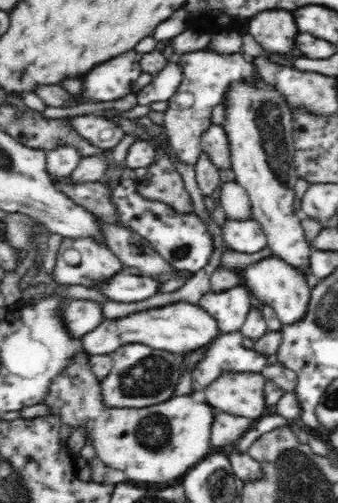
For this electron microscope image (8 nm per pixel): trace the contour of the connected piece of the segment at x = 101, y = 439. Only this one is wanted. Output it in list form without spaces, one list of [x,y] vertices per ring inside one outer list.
[[[85,350],[76,352],[71,360],[59,371],[59,375],[51,380],[48,393],[44,395],[42,404],[49,408],[49,413],[70,425],[73,429],[86,427],[87,439],[93,441],[96,456],[104,461],[104,465],[123,471],[130,483],[176,483],[174,479],[182,479],[190,468],[198,464],[206,455],[216,449],[211,445],[211,428],[215,421],[216,410],[203,403],[196,403],[192,397],[171,397],[163,403],[148,405],[146,408],[114,408],[105,403],[102,393],[102,382],[98,381],[88,363],[89,354]]]

